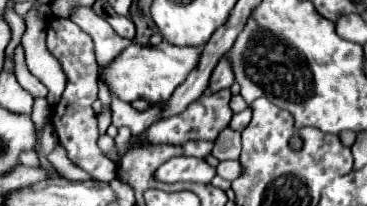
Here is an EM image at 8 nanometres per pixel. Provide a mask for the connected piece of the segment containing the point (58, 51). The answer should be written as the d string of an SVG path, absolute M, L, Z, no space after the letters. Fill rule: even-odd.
M53 18L47 24L47 48L49 52L61 62L65 74L67 74L67 88L57 104L51 108L51 124L53 130L59 138L59 144L67 150L69 160L83 168L91 178L111 182L117 174L115 162L109 162L103 152L97 148L97 138L99 138L99 128L97 128L97 118L91 108L91 104L97 100L97 62L95 62L95 52L93 52L93 42L91 38L73 22Z

